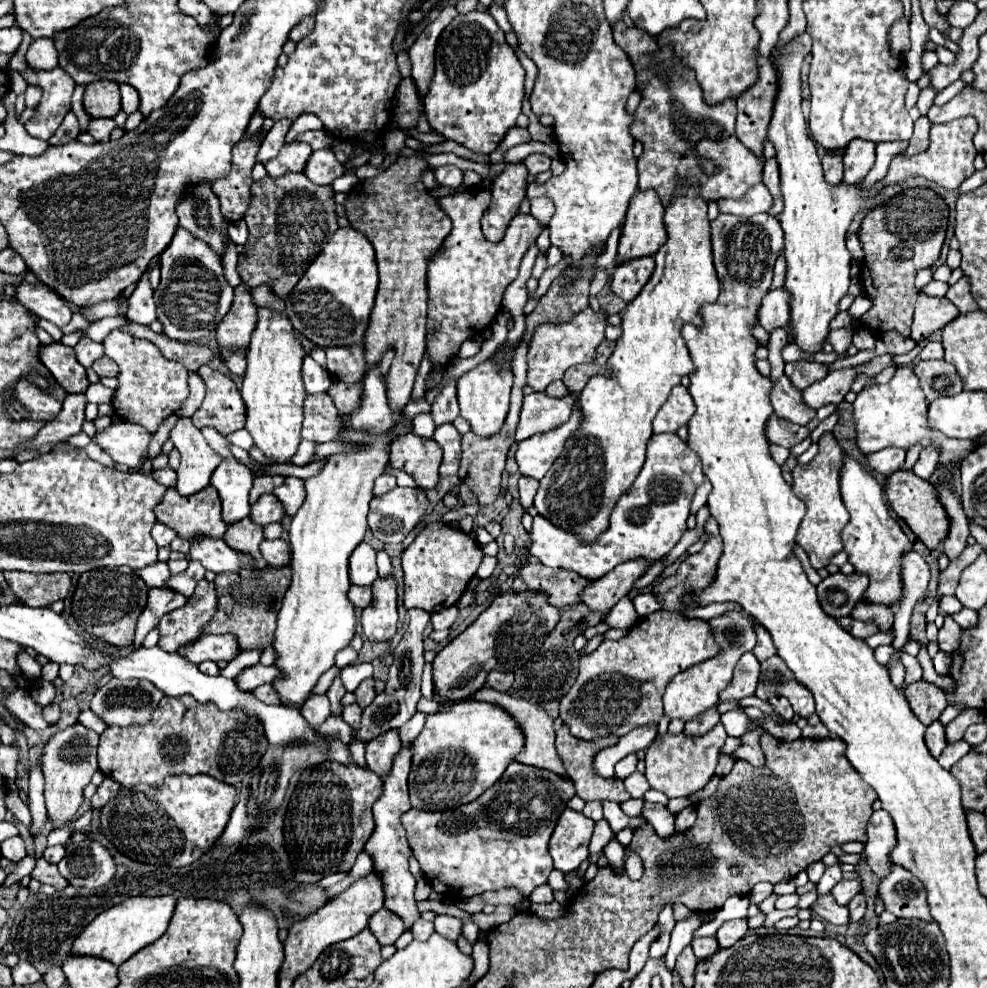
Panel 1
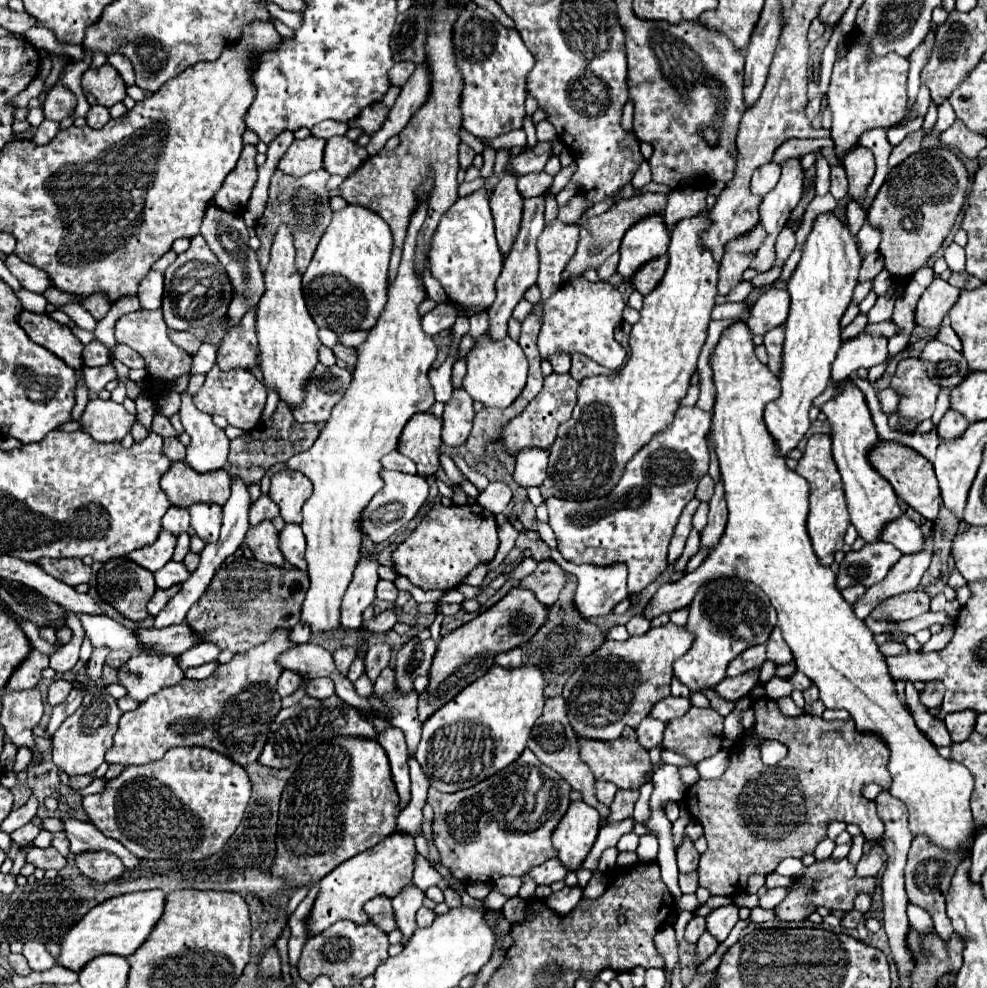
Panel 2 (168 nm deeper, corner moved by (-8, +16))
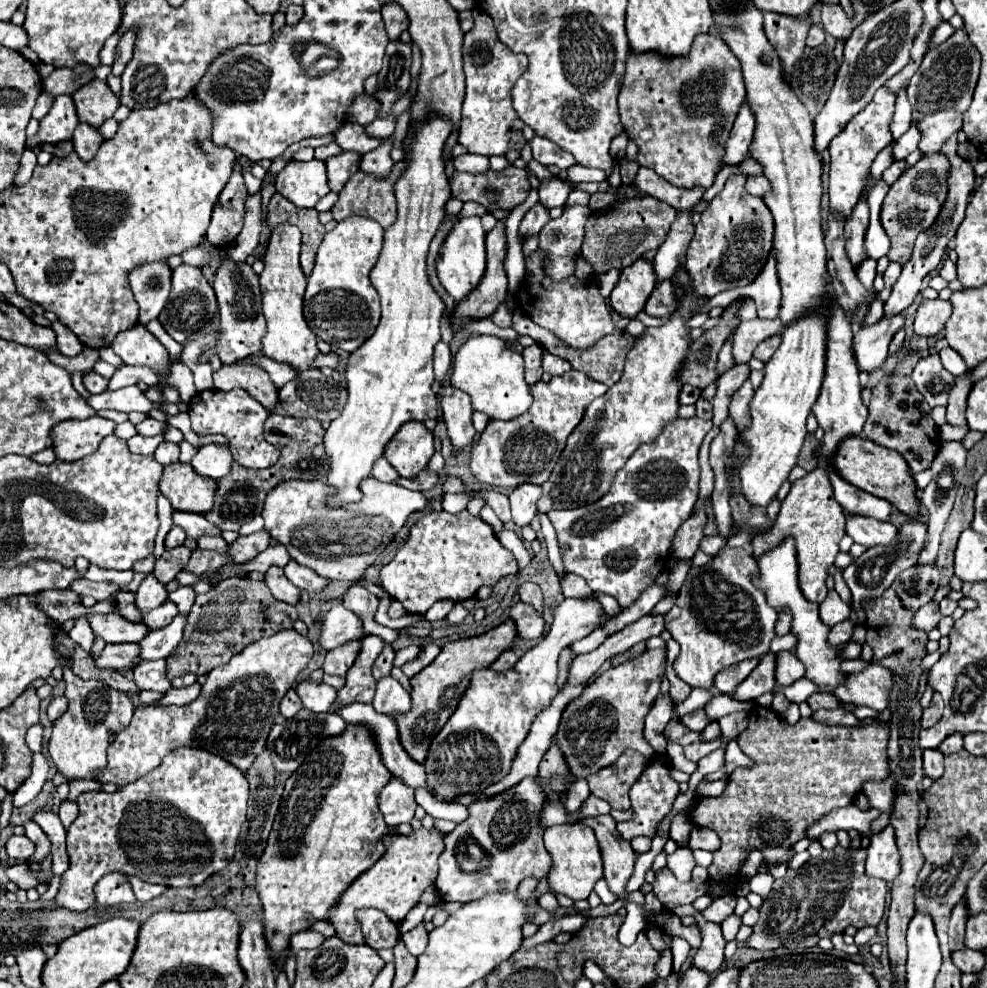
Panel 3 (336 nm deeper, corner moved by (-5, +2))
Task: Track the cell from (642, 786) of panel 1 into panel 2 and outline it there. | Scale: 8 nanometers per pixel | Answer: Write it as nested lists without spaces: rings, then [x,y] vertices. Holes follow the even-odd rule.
[[[644,784],[640,788],[640,798],[634,806],[634,820],[638,824],[646,824],[644,820],[650,820],[650,794],[652,794],[652,784]]]

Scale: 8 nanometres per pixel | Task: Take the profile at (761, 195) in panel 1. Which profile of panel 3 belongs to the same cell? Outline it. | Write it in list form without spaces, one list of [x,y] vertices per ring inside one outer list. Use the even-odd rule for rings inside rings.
[[[749,176],[745,188],[747,188],[749,194],[763,198],[767,192],[771,192],[771,182],[767,178],[763,178],[763,176]]]

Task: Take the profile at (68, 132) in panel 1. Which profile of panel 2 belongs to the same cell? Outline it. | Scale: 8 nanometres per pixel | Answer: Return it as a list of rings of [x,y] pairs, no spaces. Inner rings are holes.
[[[44,120],[28,140],[34,144],[48,144],[56,134],[58,134],[58,122]]]

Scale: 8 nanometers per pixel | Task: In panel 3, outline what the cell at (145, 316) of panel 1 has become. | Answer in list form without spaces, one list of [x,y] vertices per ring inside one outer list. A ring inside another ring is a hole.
[[[165,262],[137,266],[129,274],[131,290],[139,304],[139,324],[147,324],[159,316],[171,286],[171,270]]]

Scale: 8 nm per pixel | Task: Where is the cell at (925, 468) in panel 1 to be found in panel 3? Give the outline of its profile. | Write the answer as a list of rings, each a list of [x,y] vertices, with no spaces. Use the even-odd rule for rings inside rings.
[[[965,376],[955,378],[955,386],[949,396],[947,404],[947,424],[951,426],[967,426],[965,422],[965,406],[967,406],[967,394],[971,390],[971,380]]]

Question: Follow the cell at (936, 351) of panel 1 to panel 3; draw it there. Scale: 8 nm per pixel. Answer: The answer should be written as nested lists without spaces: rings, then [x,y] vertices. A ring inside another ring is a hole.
[[[943,348],[941,352],[939,352],[939,356],[941,356],[941,362],[943,362],[943,366],[953,374],[953,376],[963,376],[965,372],[967,372],[967,366],[965,366],[965,362],[963,362],[963,358],[959,358],[959,354],[953,350],[953,348]]]

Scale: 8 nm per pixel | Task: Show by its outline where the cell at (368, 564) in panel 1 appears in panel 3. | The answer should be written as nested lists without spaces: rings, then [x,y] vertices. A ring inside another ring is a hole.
[[[339,604],[327,612],[327,616],[323,620],[319,642],[325,650],[333,650],[337,646],[343,646],[351,640],[359,640],[363,636],[365,636],[363,620],[355,612],[351,612]]]

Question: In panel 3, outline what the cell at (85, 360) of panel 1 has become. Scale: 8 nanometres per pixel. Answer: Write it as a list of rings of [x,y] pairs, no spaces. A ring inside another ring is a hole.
[[[89,370],[83,374],[83,386],[91,392],[91,394],[101,394],[107,390],[107,378],[99,376],[97,372]]]

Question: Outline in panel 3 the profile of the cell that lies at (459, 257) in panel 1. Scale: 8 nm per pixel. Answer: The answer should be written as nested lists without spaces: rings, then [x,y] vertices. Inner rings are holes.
[[[469,216],[469,218],[459,218],[451,232],[447,234],[443,246],[439,248],[437,254],[437,278],[441,286],[447,290],[449,296],[459,304],[465,300],[483,280],[485,276],[485,266],[487,266],[487,252],[485,252],[485,230],[481,226],[479,216]]]

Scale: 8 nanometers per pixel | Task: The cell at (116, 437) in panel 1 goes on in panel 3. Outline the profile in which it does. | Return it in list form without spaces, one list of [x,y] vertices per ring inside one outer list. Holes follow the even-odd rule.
[[[91,416],[87,420],[79,420],[79,422],[61,422],[59,426],[55,426],[55,454],[59,460],[79,460],[87,454],[93,454],[101,440],[109,434],[113,434],[115,430],[115,422],[101,418],[101,416]]]

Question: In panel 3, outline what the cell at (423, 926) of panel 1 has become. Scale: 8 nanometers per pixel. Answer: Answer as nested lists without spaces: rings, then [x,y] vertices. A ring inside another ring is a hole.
[[[421,922],[419,926],[415,926],[413,930],[405,932],[401,938],[403,938],[407,950],[409,950],[413,956],[419,956],[419,954],[425,950],[425,946],[427,946],[427,930],[425,930],[423,922]]]

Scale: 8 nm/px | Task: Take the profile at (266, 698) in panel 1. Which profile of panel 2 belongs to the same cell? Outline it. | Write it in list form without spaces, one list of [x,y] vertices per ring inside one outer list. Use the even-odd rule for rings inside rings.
[[[284,670],[280,680],[278,680],[278,694],[280,696],[292,696],[302,684],[302,676],[298,676],[296,672],[290,672],[290,670]]]

